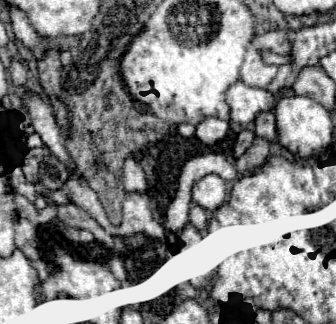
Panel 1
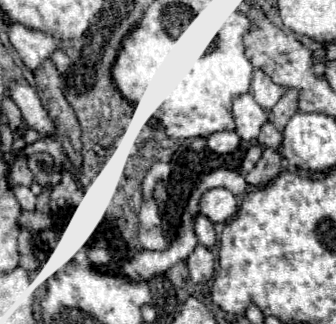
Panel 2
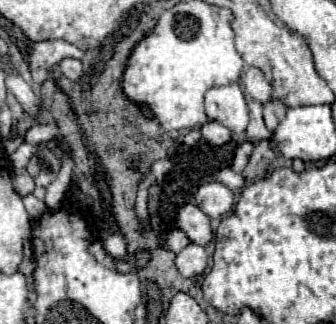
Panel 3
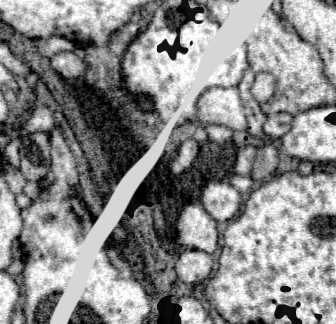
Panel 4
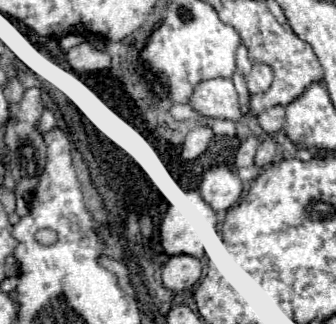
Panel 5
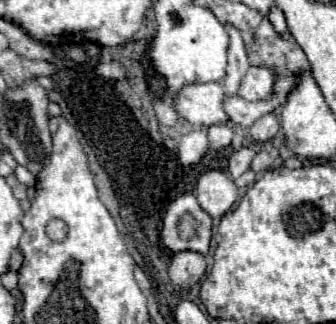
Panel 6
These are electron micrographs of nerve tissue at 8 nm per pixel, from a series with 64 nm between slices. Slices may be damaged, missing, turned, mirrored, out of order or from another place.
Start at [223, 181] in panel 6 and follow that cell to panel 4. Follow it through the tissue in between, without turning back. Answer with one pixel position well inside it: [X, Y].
[220, 199]

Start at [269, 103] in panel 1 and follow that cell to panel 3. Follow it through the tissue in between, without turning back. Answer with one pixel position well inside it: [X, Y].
[225, 104]

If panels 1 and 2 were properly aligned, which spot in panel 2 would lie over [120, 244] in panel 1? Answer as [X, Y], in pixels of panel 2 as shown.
[135, 262]

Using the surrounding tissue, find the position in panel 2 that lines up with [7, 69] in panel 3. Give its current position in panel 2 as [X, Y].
[0, 63]

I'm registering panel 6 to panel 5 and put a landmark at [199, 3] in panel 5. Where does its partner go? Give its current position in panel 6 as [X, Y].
[194, 9]

